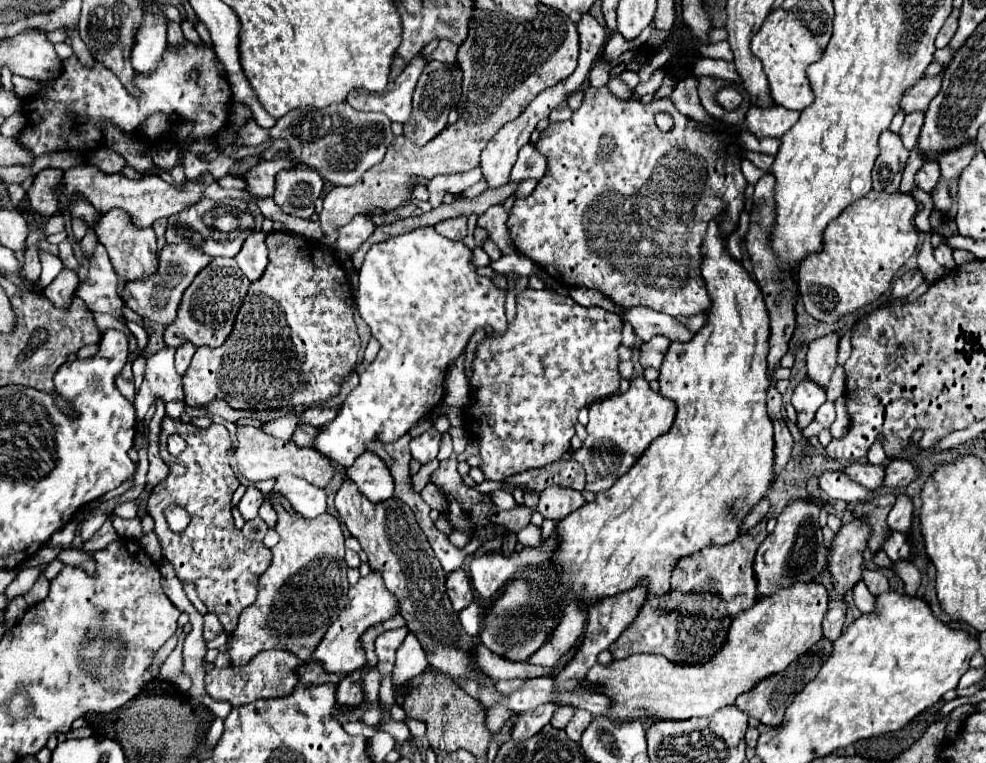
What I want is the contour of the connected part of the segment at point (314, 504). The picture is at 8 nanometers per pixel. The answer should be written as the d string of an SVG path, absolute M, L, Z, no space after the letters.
M278 475L274 479L272 493L286 497L294 511L306 519L314 519L326 511L326 491L310 485L306 479L294 475Z

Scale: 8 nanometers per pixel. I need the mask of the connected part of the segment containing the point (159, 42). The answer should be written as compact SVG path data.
M144 11L144 21L136 33L136 45L132 49L132 67L140 73L150 73L160 63L166 45L164 17L158 11Z

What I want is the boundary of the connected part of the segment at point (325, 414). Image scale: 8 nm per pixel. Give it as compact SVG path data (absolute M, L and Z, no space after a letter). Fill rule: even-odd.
M310 407L306 413L304 413L304 419L300 423L310 423L314 427L322 427L326 423L330 423L334 417L338 415L338 407Z

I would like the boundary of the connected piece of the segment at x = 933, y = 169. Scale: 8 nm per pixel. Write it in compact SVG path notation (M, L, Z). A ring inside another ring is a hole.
M936 161L924 163L922 169L916 173L916 185L926 193L932 193L938 181L940 181L940 167Z

